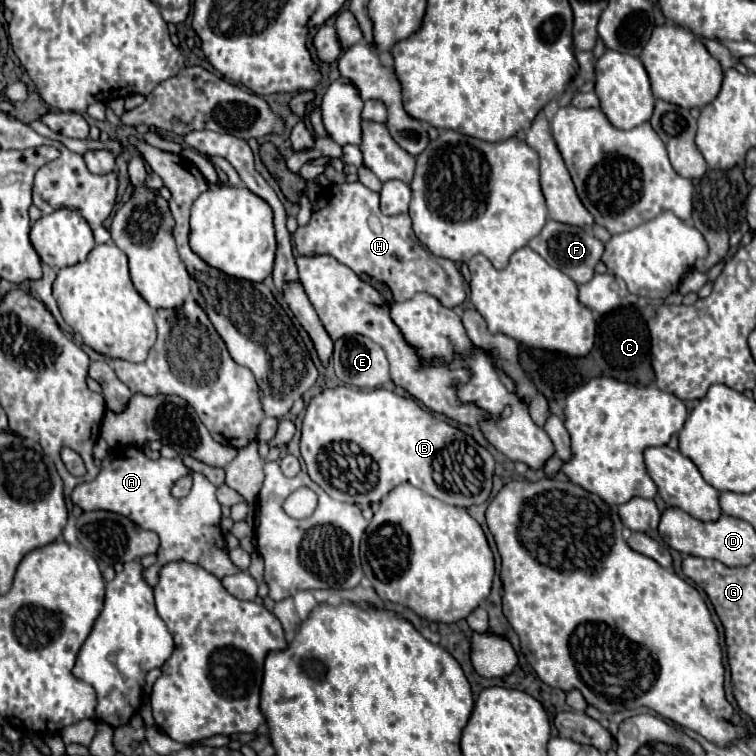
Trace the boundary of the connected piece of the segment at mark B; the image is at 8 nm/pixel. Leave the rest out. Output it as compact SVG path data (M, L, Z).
M340 386L325 389L312 397L302 423L300 453L306 461L312 481L316 481L332 499L354 505L360 505L360 501L380 503L394 487L404 481L410 481L414 487L426 491L428 495L456 507L482 505L492 491L494 459L484 447L480 447L458 427L436 419L414 399L400 397L388 389L360 391Z

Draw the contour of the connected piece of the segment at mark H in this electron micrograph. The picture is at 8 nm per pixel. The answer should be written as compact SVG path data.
M360 181L326 187L324 195L314 203L310 223L296 229L294 245L298 255L330 255L350 267L356 275L366 273L386 283L396 301L408 301L416 293L428 293L444 307L454 309L466 299L464 279L454 261L436 259L420 245L412 231L410 215L382 215L378 193L364 187Z

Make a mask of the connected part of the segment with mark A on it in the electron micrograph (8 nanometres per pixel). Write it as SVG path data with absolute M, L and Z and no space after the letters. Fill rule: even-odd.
M112 449L100 465L100 473L94 481L78 485L72 493L72 503L82 511L106 509L112 513L120 513L140 525L142 529L150 529L160 537L160 549L156 553L156 563L144 569L144 581L154 587L158 581L158 571L162 565L170 561L190 561L202 565L206 571L214 573L218 579L226 575L240 573L242 569L230 561L224 535L220 531L218 519L222 519L220 503L216 501L216 487L202 475L190 471L180 457L176 459L148 459L142 449ZM192 473L192 489L188 497L174 499L170 487L178 481L178 475Z

